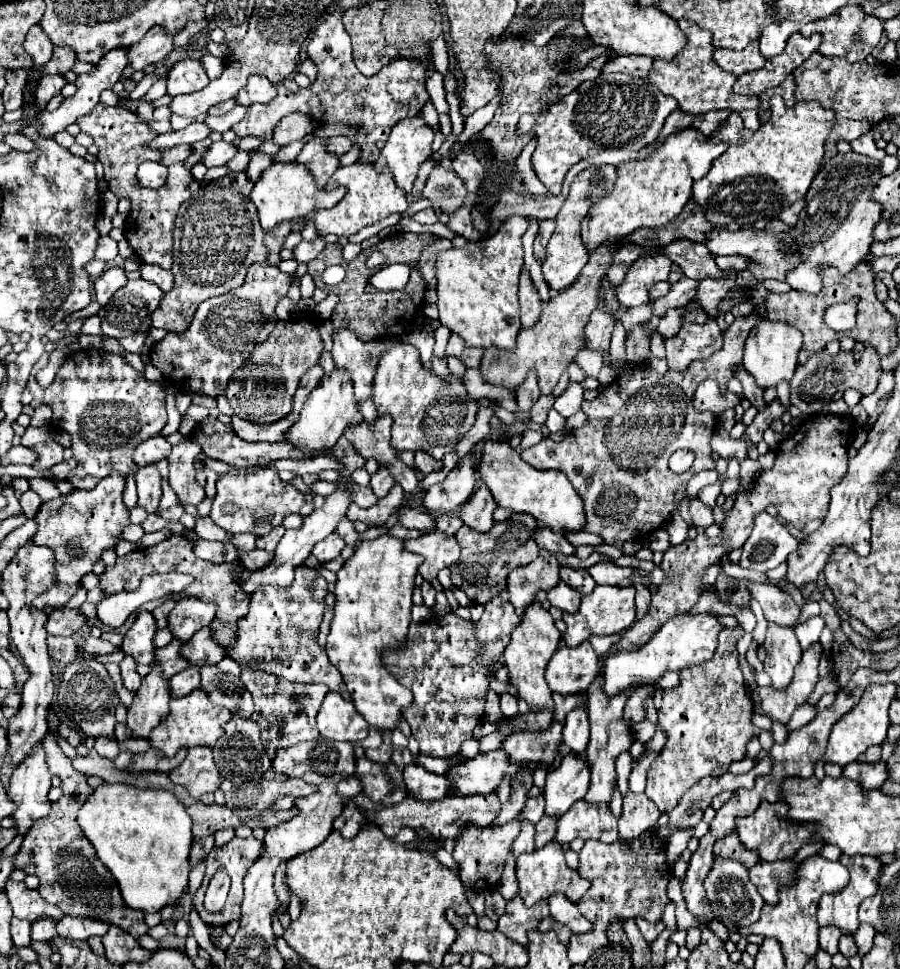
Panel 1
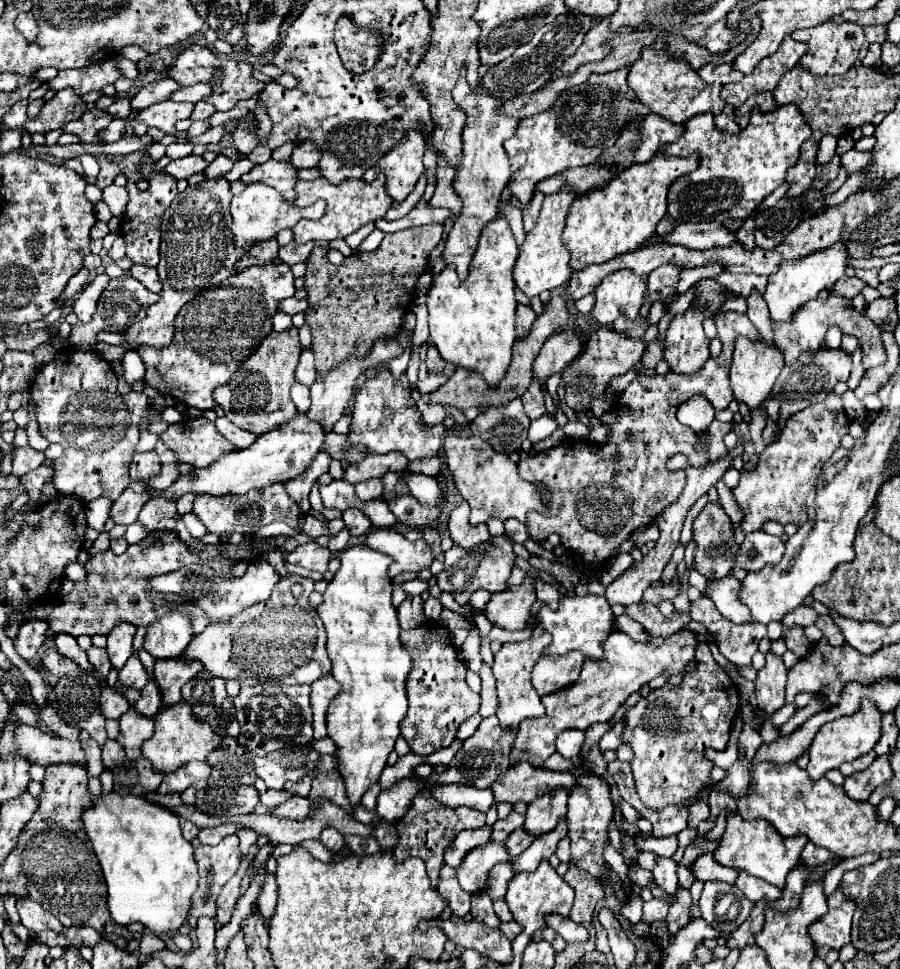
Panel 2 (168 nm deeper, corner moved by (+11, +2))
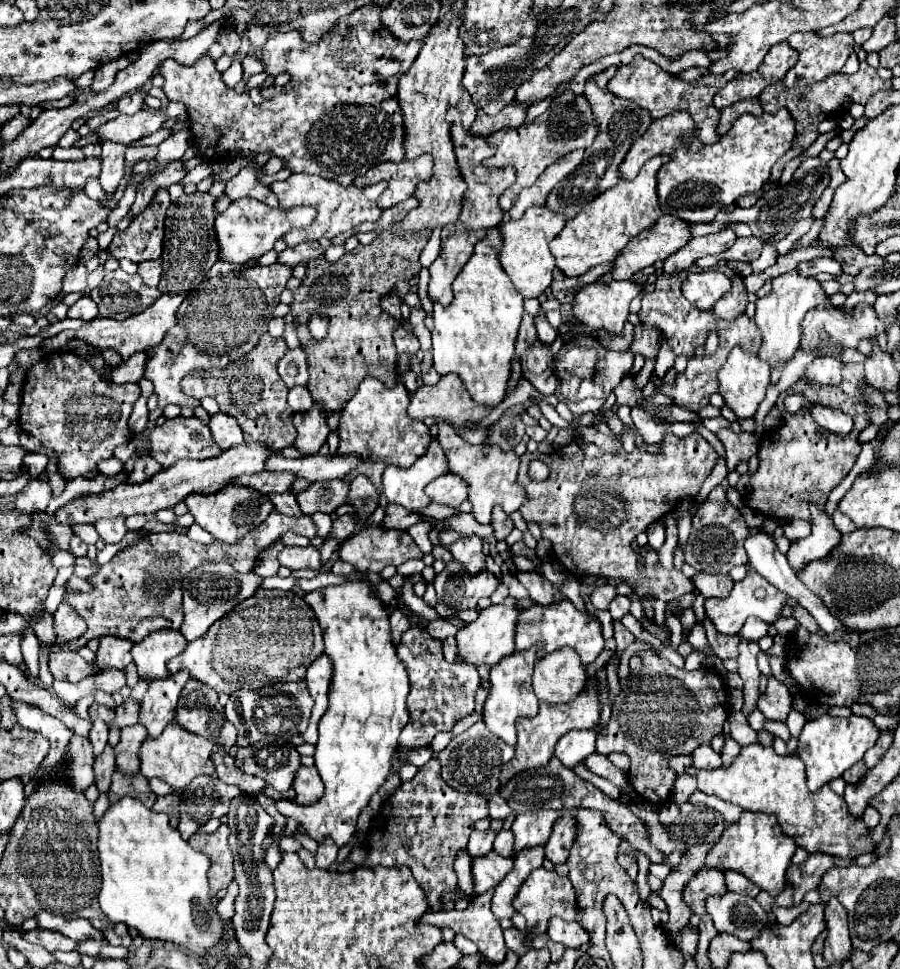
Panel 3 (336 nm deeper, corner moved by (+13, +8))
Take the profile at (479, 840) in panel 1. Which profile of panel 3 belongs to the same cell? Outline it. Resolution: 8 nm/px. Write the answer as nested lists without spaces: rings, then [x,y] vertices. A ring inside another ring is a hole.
[[[489,851],[489,855],[483,855],[481,859],[473,859],[471,867],[473,867],[471,873],[473,873],[473,883],[475,883],[475,895],[479,895],[499,885],[499,881],[513,867],[513,859],[507,859],[507,857],[497,855],[495,851]]]

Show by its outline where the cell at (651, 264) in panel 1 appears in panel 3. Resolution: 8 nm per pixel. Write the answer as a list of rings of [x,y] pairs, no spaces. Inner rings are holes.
[[[605,273],[601,279],[585,285],[581,291],[577,291],[573,301],[573,315],[579,323],[587,325],[589,329],[605,329],[609,333],[621,333],[623,323],[629,317],[629,303],[633,297],[639,295],[639,285],[633,281],[617,281],[609,273]]]

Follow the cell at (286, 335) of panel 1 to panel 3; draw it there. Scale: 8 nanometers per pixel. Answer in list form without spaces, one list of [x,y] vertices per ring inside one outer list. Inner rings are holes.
[[[269,333],[259,339],[257,347],[245,357],[233,361],[223,371],[195,371],[181,381],[187,395],[203,399],[211,395],[217,399],[223,413],[237,419],[243,429],[245,441],[265,441],[273,449],[285,449],[293,445],[297,431],[293,427],[293,409],[287,403],[287,385],[277,373],[277,361],[287,353],[283,337],[271,337]]]

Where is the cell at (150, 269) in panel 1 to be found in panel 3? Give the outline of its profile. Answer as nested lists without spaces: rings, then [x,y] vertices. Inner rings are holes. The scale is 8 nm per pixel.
[[[157,259],[157,261],[149,261],[149,263],[139,263],[139,271],[137,273],[145,279],[145,283],[149,287],[157,287],[159,277],[161,277],[161,261]]]

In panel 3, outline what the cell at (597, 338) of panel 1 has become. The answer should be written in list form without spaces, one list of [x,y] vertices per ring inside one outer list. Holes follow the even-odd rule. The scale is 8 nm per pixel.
[[[537,339],[533,343],[523,359],[523,377],[541,393],[541,395],[553,395],[557,389],[557,377],[553,371],[553,355],[551,345]]]

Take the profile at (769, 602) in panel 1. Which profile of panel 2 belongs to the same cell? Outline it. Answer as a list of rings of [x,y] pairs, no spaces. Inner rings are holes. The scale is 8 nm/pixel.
[[[733,575],[709,581],[705,595],[715,603],[723,617],[733,623],[747,623],[747,605],[739,605],[739,581]]]

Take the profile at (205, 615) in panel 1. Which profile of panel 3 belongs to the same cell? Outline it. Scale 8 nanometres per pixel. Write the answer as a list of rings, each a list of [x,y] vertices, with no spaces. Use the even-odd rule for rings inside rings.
[[[177,629],[151,631],[143,641],[137,641],[131,649],[139,675],[147,679],[165,679],[169,675],[167,661],[181,655],[187,647],[187,639]]]

